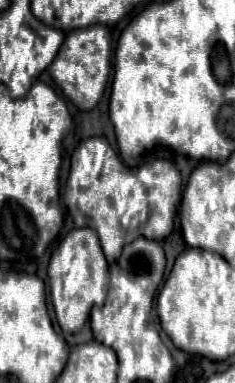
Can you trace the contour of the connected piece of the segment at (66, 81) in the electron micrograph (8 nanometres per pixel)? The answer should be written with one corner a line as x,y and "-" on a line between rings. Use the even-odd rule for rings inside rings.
96,24
80,30
72,30
66,34
64,44
58,50
58,56
54,58
50,66
50,74
54,82
60,86
60,90
80,108
80,110
92,110
106,88
108,76
110,76
110,34
108,28

